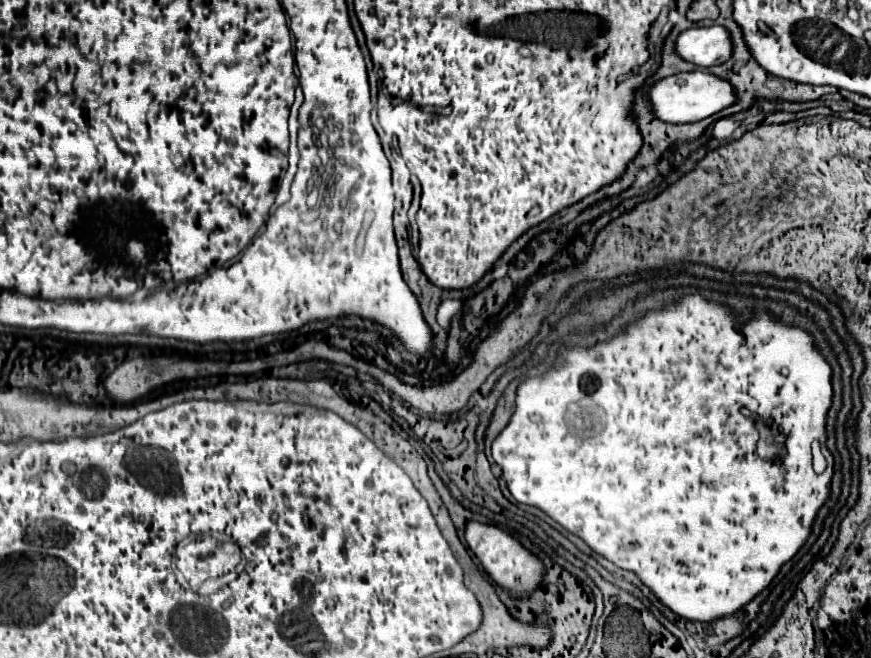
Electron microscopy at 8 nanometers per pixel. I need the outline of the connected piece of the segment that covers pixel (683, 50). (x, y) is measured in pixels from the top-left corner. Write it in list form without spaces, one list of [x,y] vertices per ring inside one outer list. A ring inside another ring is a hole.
[[[716,24],[710,28],[684,30],[676,40],[676,52],[696,66],[710,68],[728,62],[732,58],[734,44],[730,32]]]

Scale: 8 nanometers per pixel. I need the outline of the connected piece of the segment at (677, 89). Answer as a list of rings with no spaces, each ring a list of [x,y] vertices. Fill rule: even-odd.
[[[684,72],[684,74],[676,74],[670,78],[664,78],[660,82],[656,82],[650,88],[650,100],[652,100],[652,108],[654,114],[660,116],[662,122],[672,122],[672,124],[692,124],[698,120],[704,120],[732,104],[738,102],[736,90],[732,88],[730,80],[720,78],[712,72]]]

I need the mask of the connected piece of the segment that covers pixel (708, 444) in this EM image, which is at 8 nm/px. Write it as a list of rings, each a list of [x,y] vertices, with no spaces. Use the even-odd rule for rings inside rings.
[[[684,296],[676,306],[668,306],[660,312],[648,312],[622,336],[610,342],[596,344],[594,348],[560,348],[560,358],[554,370],[540,378],[528,378],[518,386],[516,412],[506,430],[502,430],[492,444],[492,456],[506,474],[508,490],[518,502],[540,508],[568,532],[580,536],[594,552],[602,554],[620,568],[636,572],[640,580],[678,616],[698,622],[712,622],[734,614],[774,580],[780,566],[788,562],[810,536],[814,516],[830,494],[830,478],[834,474],[834,459],[826,446],[826,412],[832,404],[832,370],[814,350],[812,338],[800,328],[776,324],[766,312],[758,312],[746,326],[736,326],[732,320],[734,316],[728,308],[712,304],[702,296]],[[743,408],[750,410],[763,425],[771,425],[777,442],[784,442],[780,448],[780,460],[758,458],[756,445],[759,433],[752,417],[741,414]],[[815,440],[821,443],[827,460],[827,468],[822,474],[816,474],[812,468],[810,446]],[[588,458],[616,458],[616,462],[608,462],[604,470],[592,472],[590,476]]]

